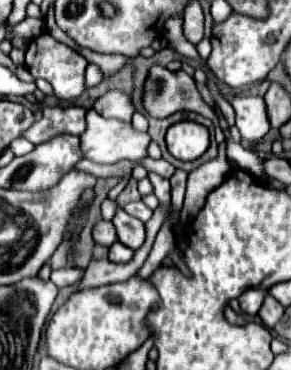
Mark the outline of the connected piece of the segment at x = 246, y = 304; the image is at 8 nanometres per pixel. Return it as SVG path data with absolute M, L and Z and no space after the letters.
M249 288L245 290L241 296L239 296L239 306L245 314L257 314L261 304L263 304L263 298L265 298L265 290L261 288Z

